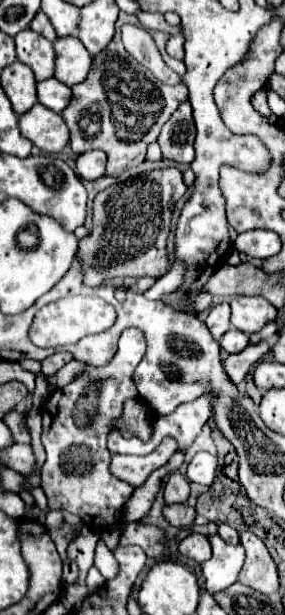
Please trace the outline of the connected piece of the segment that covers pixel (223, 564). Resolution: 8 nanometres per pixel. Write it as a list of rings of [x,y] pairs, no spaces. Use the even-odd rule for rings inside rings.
[[[211,535],[213,557],[203,563],[203,575],[207,581],[207,593],[217,595],[237,581],[237,575],[245,561],[243,545],[231,545],[219,535]]]

